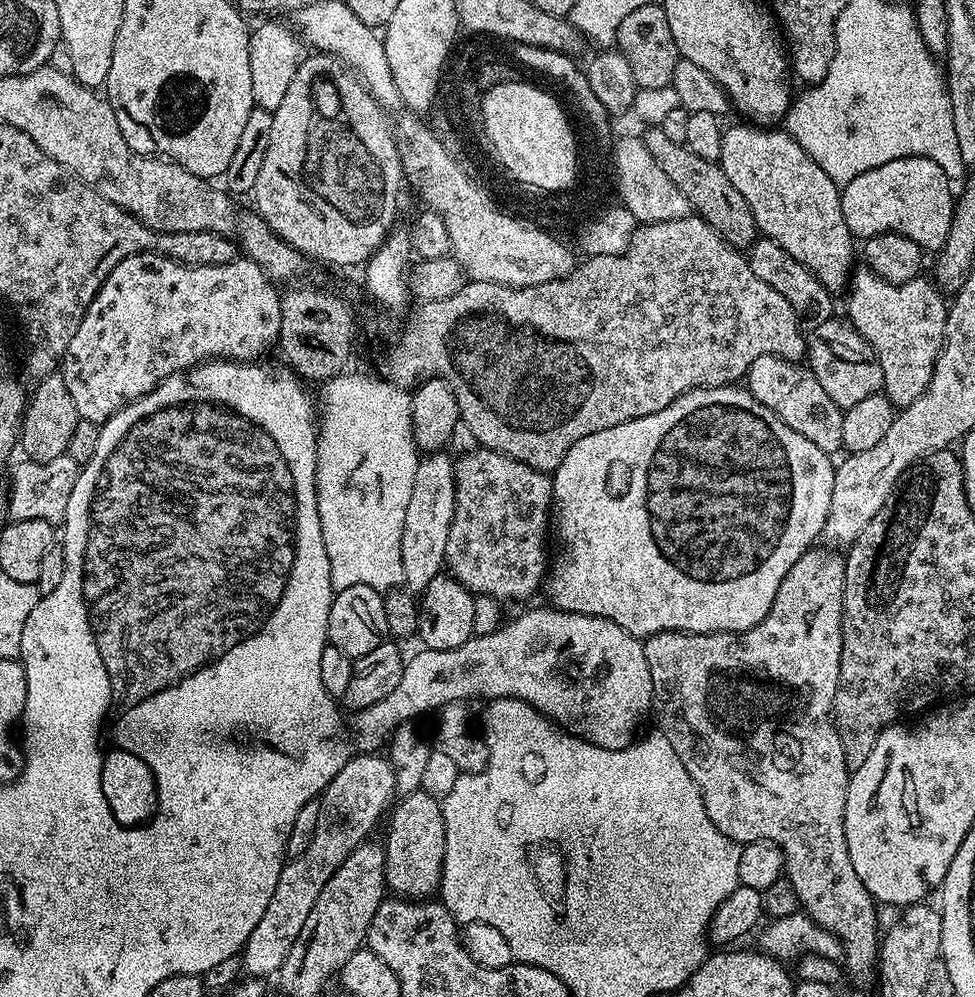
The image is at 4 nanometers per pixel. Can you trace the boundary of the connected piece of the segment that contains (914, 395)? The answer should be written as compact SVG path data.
M860 266L853 271L850 277L850 287L847 289L848 313L847 319L870 342L876 352L878 362L882 366L882 378L885 396L895 404L897 409L908 408L927 388L936 359L940 357L940 347L944 344L944 331L948 317L948 304L942 295L941 289L931 279L917 278L905 284L891 284L879 280L866 266Z

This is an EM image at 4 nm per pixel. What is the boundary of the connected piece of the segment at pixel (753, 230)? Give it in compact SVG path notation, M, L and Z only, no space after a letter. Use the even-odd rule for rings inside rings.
M652 126L648 133L642 136L646 150L650 152L650 158L662 166L662 174L678 186L678 190L688 200L689 209L701 220L706 221L726 243L737 250L751 248L753 242L758 239L758 229L754 222L754 214L750 206L746 206L746 198L738 194L734 182L726 178L726 174L715 160L698 158L687 146L670 142L666 134L662 134L659 126Z

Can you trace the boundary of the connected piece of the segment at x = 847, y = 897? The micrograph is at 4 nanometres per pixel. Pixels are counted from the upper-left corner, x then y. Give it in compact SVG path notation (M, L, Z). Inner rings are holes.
M813 546L790 566L786 578L782 578L782 586L778 586L778 594L774 598L771 610L754 626L745 632L659 632L643 641L646 654L646 666L650 666L652 679L652 708L656 720L660 723L659 731L674 746L674 754L682 758L682 766L686 766L686 774L694 778L694 786L702 794L702 802L706 806L706 814L710 814L710 822L718 826L720 833L726 838L735 840L743 846L753 844L755 840L768 840L777 844L784 851L784 876L792 883L792 892L801 909L818 926L822 926L830 934L834 934L842 945L842 964L856 980L868 980L877 975L882 925L878 915L877 901L862 886L862 878L854 871L854 862L850 862L850 854L846 846L846 794L848 793L848 777L850 769L846 762L846 754L842 750L842 738L838 738L838 730L832 723L832 707L836 691L840 685L840 663L842 662L842 618L844 617L844 562L845 557L828 548Z

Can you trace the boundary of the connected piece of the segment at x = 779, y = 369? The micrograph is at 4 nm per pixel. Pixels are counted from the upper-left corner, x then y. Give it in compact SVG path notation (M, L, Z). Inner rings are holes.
M763 356L754 358L746 373L748 393L762 406L774 410L790 430L798 430L802 438L810 438L818 450L836 454L844 448L842 442L842 418L844 409L840 408L822 390L822 382L812 373L811 368L795 360L783 360L780 356ZM748 380L748 381L747 381Z

